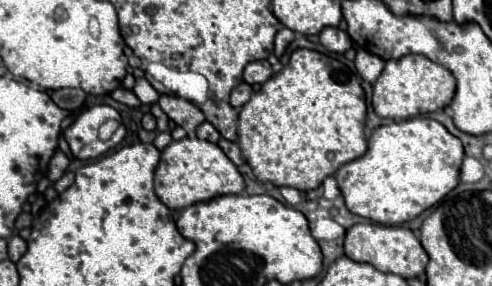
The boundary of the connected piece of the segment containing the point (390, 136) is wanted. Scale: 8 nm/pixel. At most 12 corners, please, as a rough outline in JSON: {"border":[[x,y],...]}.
{"border":[[440,122],[378,126],[336,172],[346,208],[404,224],[460,182]]}

